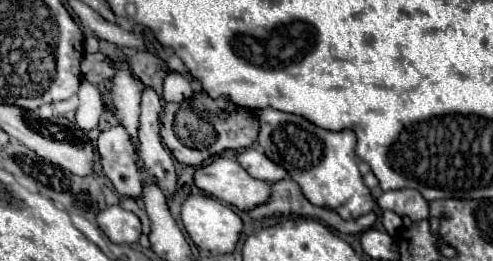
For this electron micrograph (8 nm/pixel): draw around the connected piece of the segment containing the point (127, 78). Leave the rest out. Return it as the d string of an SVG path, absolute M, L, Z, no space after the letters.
M116 63L118 73L112 77L112 89L110 89L110 101L116 109L118 121L128 129L130 137L136 139L138 129L138 113L140 113L140 93L142 83L134 79L134 75L126 69L124 63Z

